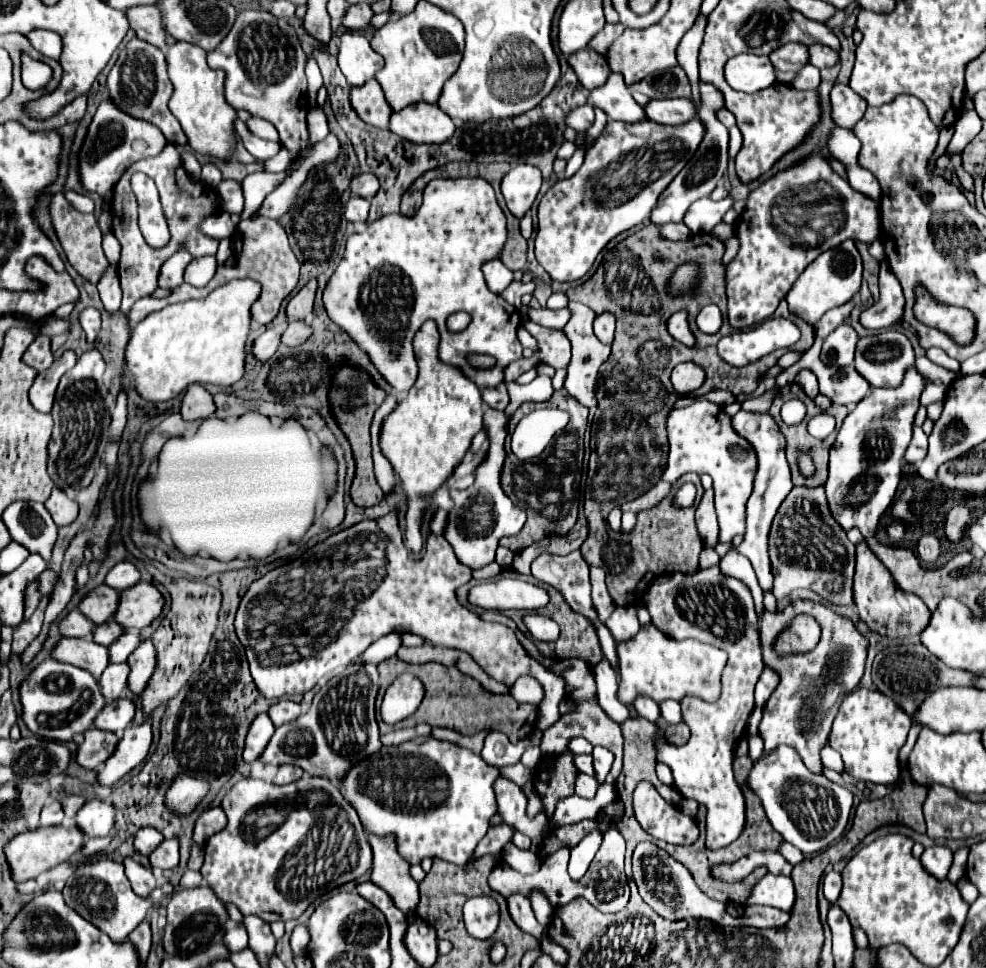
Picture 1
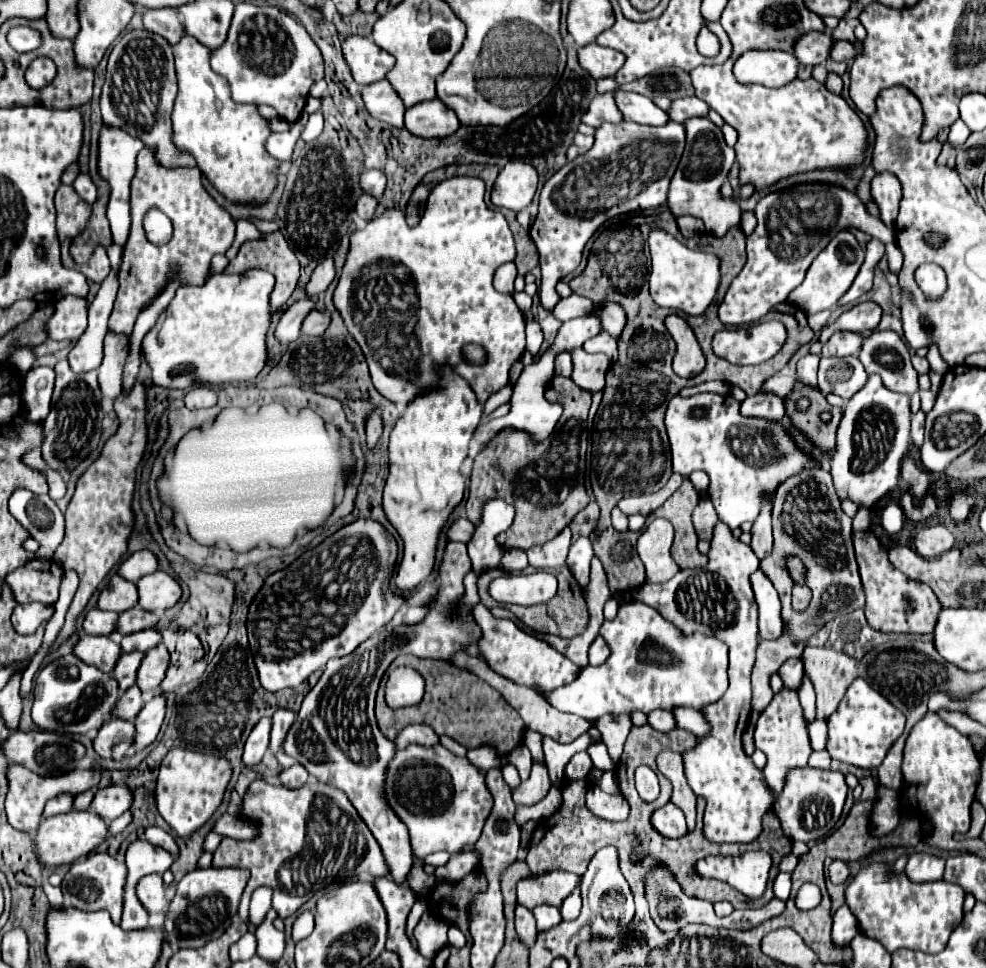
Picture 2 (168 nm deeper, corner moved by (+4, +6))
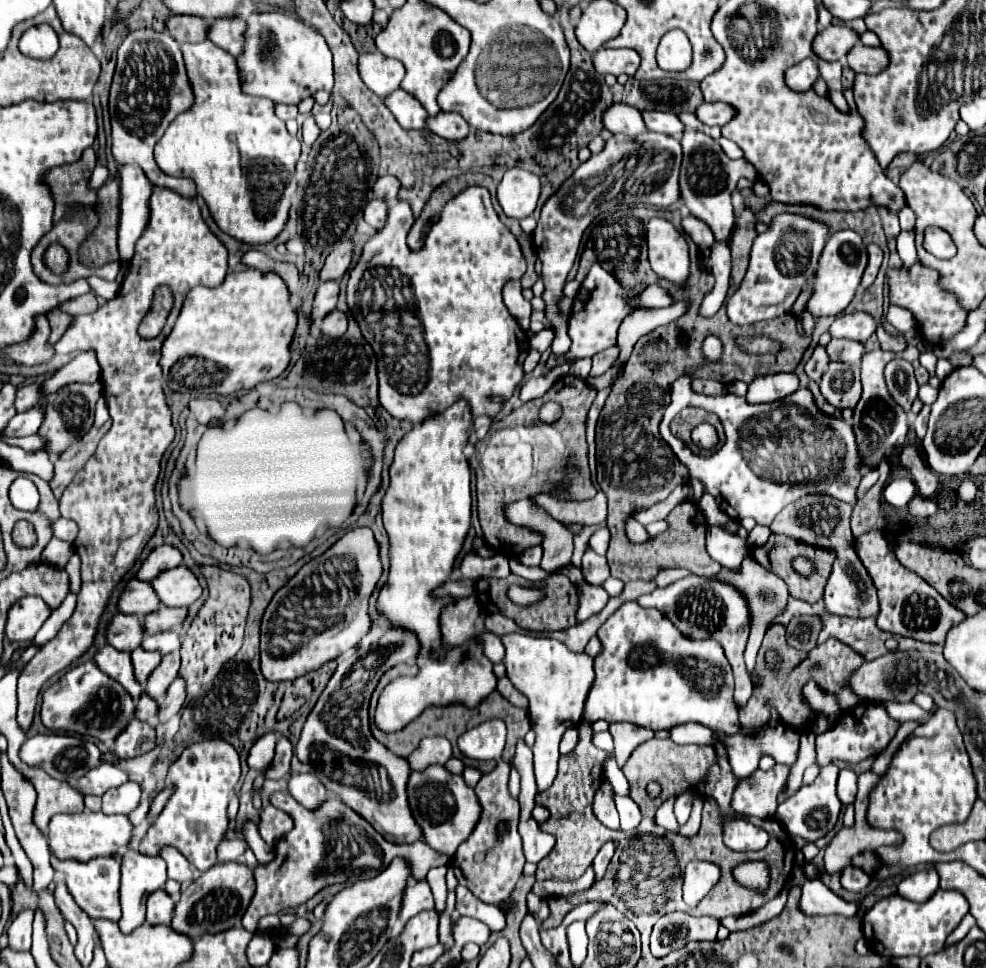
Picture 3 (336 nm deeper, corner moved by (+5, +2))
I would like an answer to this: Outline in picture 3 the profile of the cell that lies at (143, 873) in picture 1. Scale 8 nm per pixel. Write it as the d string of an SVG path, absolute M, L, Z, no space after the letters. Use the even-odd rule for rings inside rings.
M164 889L150 893L150 897L146 901L146 921L148 923L166 925L172 919L172 911L174 911L174 901L170 899L170 895Z

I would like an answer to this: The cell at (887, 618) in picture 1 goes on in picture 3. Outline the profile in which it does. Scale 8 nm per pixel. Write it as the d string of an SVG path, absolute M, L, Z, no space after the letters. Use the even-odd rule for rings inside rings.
M868 531L862 537L858 537L856 553L878 589L880 611L876 615L876 623L882 631L912 637L926 643L944 643L948 629L966 617L962 611L952 607L934 587L930 587L922 577L904 569L898 563L894 549L886 541L882 531Z

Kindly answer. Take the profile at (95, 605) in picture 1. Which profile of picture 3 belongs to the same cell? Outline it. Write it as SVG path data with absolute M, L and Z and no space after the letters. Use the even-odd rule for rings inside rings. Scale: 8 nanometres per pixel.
M130 579L116 603L120 613L134 613L138 617L152 613L160 605L158 597L154 595L154 589L138 579Z

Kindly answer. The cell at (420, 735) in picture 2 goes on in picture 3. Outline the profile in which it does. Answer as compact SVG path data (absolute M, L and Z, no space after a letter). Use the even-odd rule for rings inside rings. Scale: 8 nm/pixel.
M426 737L420 741L418 749L414 749L414 753L410 753L410 757L406 759L412 769L426 769L430 763L444 765L450 755L450 741L446 741L444 737Z

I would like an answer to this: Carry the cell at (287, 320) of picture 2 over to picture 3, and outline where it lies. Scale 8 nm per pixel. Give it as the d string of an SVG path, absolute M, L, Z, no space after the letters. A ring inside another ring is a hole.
M322 283L316 297L314 297L314 303L312 303L312 323L316 321L322 321L326 317L326 313L330 309L334 309L336 305L336 297L338 297L338 285L336 283Z

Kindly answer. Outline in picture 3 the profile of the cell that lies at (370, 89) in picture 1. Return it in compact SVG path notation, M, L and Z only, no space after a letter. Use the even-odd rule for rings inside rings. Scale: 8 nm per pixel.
M396 89L394 93L390 93L388 97L384 97L382 101L386 101L386 107L390 109L390 113L394 113L394 119L398 121L398 125L402 129L424 129L426 127L426 117L428 113L424 111L424 107L406 91Z

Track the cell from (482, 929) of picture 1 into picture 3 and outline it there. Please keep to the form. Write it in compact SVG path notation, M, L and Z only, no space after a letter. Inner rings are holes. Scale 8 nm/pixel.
M498 761L496 767L482 775L476 785L476 795L482 805L482 817L474 833L458 847L452 859L452 867L460 885L468 887L484 903L502 903L514 889L522 875L524 853L522 839L518 833L518 801L508 793L508 773L510 763Z

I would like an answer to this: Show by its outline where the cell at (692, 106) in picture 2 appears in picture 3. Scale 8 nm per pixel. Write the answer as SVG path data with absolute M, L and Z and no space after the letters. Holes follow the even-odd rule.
M702 103L696 109L696 117L708 127L712 127L712 125L722 127L734 117L734 109L726 103Z

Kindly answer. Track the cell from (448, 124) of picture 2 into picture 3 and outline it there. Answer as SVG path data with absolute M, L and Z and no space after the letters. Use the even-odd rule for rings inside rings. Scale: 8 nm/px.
M438 113L438 117L428 117L426 131L440 135L450 141L460 141L468 135L468 123L462 121L458 113Z

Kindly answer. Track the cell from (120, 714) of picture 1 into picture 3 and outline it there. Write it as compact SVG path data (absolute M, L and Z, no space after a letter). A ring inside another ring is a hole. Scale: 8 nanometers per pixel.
M142 693L142 697L138 699L138 705L136 705L134 717L138 717L140 721L146 721L146 719L150 719L150 717L156 715L156 709L158 709L156 701L150 699L146 693Z

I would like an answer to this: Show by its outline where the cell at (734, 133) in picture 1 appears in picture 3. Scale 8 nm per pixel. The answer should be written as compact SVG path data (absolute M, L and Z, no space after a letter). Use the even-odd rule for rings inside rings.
M720 137L720 147L724 149L724 153L730 157L730 159L740 159L742 157L742 149L734 143L734 141L730 141L730 139L726 139L726 137Z

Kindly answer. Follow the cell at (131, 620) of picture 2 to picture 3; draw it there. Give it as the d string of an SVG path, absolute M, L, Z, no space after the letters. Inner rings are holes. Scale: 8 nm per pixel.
M160 605L158 611L148 613L148 615L144 615L144 619L142 619L142 625L146 625L146 635L162 633L162 631L166 631L166 629L172 629L172 627L180 625L182 619L186 617L186 611L188 611L186 607L172 609L172 607Z

